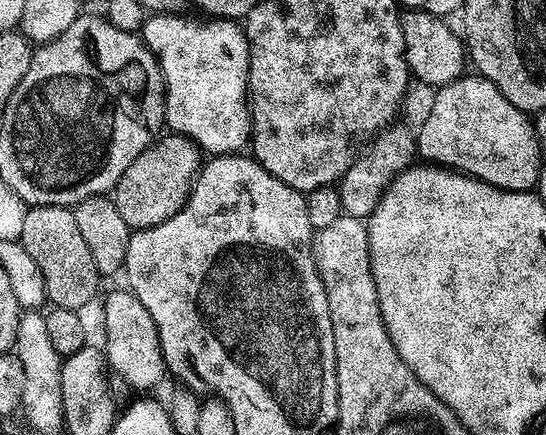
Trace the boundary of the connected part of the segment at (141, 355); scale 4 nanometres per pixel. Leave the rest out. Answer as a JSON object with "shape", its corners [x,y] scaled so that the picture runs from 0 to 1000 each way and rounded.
{"shape":[[[223,667],[203,669],[189,687],[189,770],[196,777],[192,825],[211,857],[229,867],[242,894],[269,903],[275,890],[297,876],[302,860],[295,784],[288,747],[280,747],[280,729],[273,729],[273,710],[251,692],[240,667]]]}

